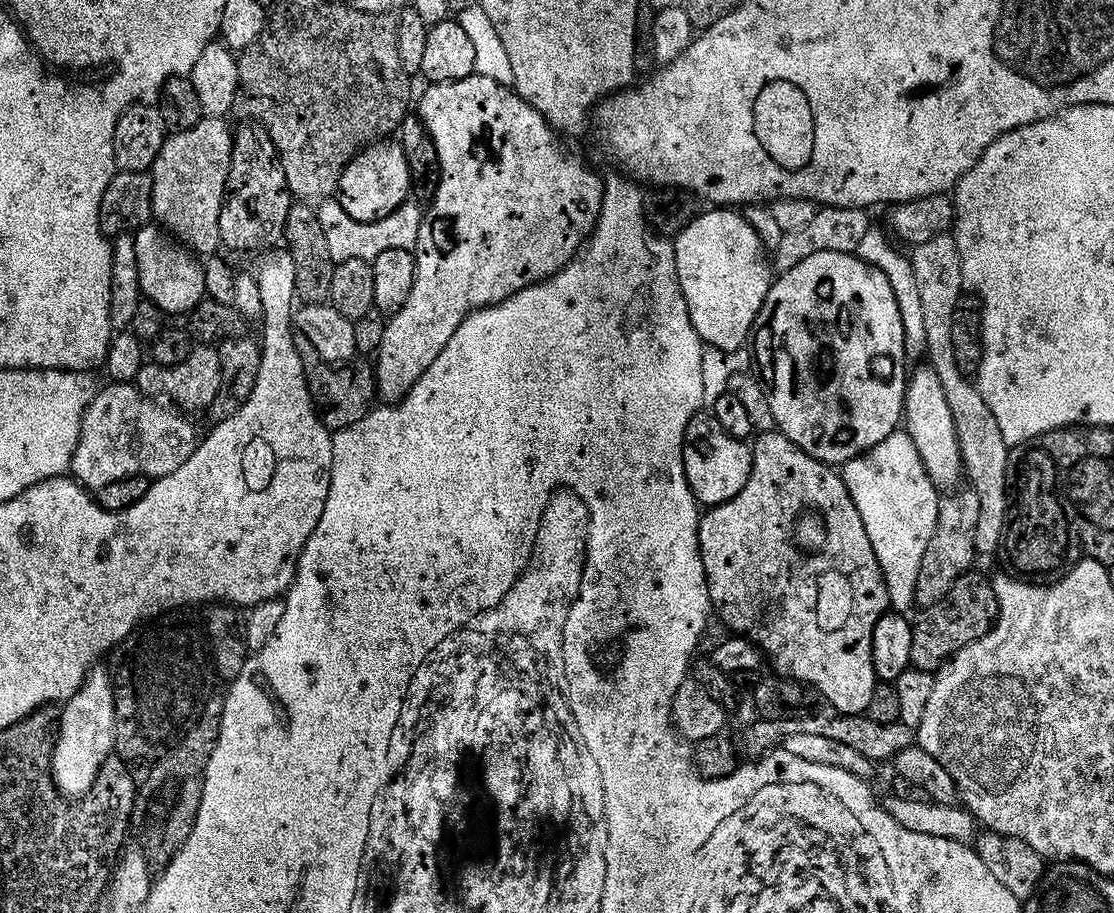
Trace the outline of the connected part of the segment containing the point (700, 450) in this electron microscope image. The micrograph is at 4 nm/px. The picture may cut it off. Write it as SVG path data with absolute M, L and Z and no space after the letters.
M708 418L705 424L698 424L695 427L689 426L684 435L682 469L688 479L687 491L694 497L697 505L711 510L742 494L746 482L750 482L752 448L745 441L734 439L715 419Z

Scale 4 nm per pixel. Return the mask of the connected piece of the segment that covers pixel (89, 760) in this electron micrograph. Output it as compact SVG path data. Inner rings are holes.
M108 682L92 683L84 683L63 705L64 713L59 713L58 731L52 746L53 780L59 781L59 791L69 798L85 796L92 790L116 746L116 689Z

